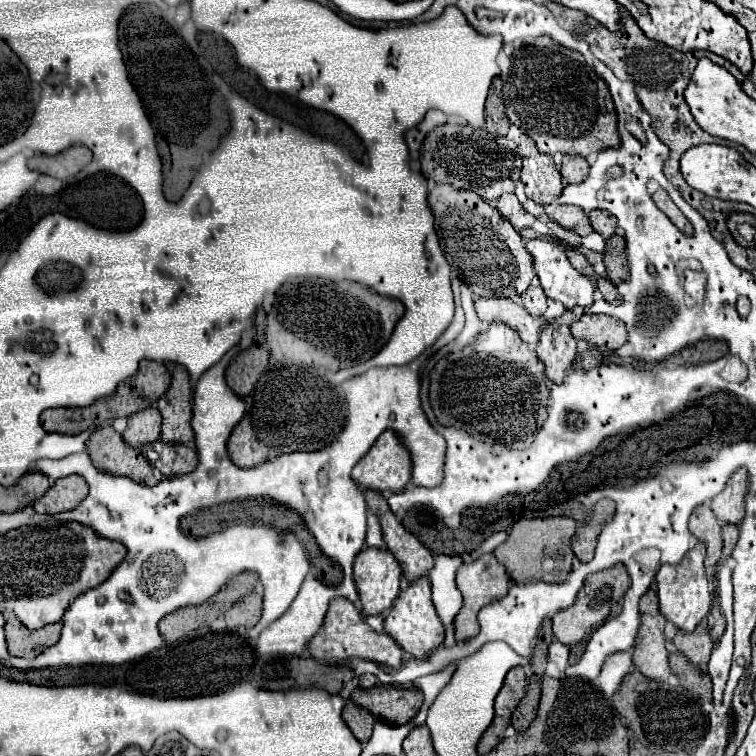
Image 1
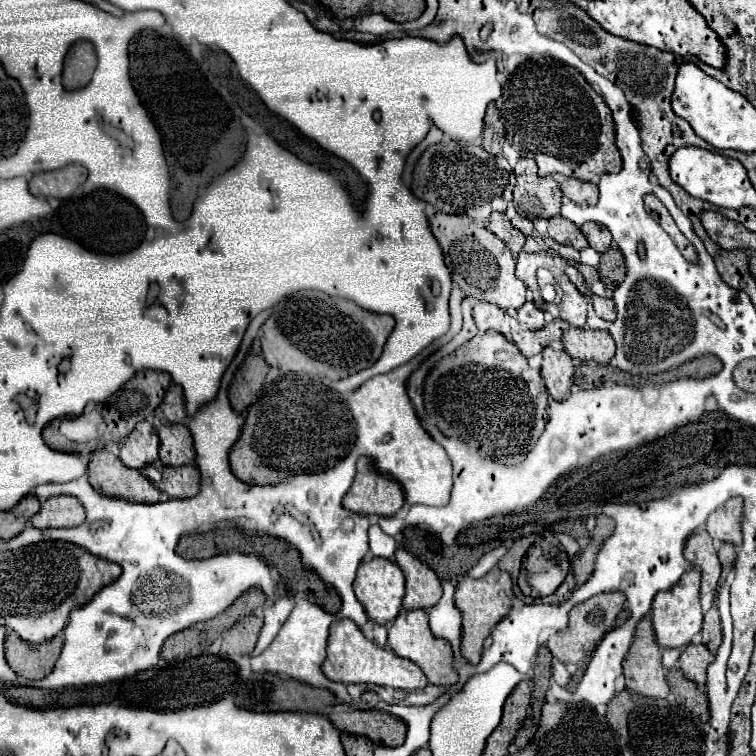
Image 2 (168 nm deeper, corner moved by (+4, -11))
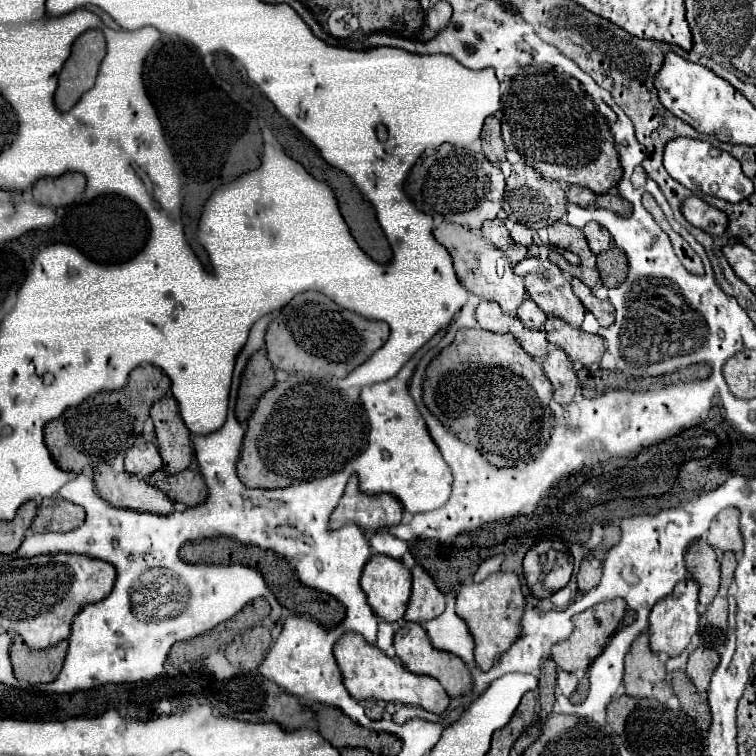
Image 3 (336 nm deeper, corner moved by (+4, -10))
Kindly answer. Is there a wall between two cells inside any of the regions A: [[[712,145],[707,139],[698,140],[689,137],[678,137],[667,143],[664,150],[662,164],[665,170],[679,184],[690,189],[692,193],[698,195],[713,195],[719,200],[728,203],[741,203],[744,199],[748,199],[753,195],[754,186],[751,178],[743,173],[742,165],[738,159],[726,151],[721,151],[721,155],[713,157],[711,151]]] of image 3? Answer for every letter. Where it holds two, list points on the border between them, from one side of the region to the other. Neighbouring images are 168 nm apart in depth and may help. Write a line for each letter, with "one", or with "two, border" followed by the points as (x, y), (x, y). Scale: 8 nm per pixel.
A: one

